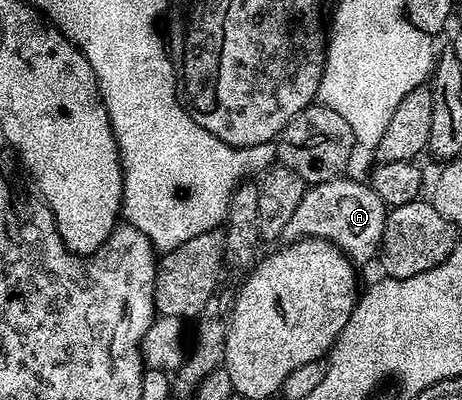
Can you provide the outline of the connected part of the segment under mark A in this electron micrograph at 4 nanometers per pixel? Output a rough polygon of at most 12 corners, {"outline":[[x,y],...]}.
{"outline":[[349,176],[305,189],[285,243],[325,238],[377,257],[388,210]]}

